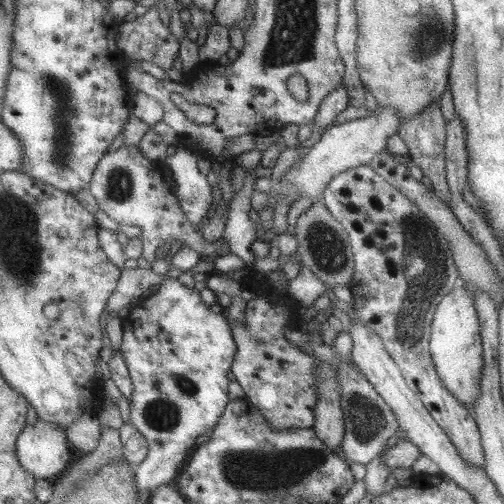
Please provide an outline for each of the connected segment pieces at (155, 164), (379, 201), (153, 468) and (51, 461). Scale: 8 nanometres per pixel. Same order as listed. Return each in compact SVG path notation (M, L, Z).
M121 145L117 150L106 152L100 159L88 190L93 194L104 211L118 224L139 226L140 240L143 242L143 257L154 263L156 249L163 246L168 251L182 245L188 245L202 253L216 255L222 248L222 239L214 242L204 241L203 234L197 232L193 222L188 220L181 209L178 197L174 193L174 184L171 179L171 170L164 160L150 160L146 158L139 145Z
M370 165L352 167L337 174L326 186L322 194L322 204L337 221L341 222L351 242L355 267L353 279L348 285L360 322L380 336L388 354L402 371L407 385L417 394L432 418L444 429L444 433L452 440L452 445L456 447L460 457L472 467L485 469L484 452L476 419L446 390L429 351L431 324L437 306L460 279L451 246L444 243L445 238L418 205L384 180Z
M166 277L161 283L160 288L156 293L148 296L145 300L140 300L136 304L131 306L130 312L127 317L122 319L124 321L124 332L132 332L136 340L124 340L121 344L121 355L124 357L127 364L129 375L133 384L133 393L130 400L130 424L134 426L140 433L146 438L148 442L148 455L146 459L139 465L135 466L136 482L135 487L137 492L153 492L157 488L164 486L165 484L174 482L178 474L180 474L182 468L187 465L190 455L196 447L196 439L207 432L210 434L213 428L218 424L228 401L229 397L229 380L228 374L230 374L232 363L236 356L236 343L231 331L230 323L225 318L224 313L213 312L209 306L207 306L202 299L200 299L200 293L195 292L193 288L188 288L180 282L178 278Z
M37 418L34 425L27 425L18 436L16 453L20 466L28 471L36 480L56 481L71 462L71 445L61 426L53 426L51 422L44 422Z

